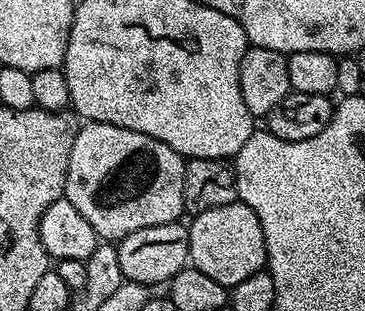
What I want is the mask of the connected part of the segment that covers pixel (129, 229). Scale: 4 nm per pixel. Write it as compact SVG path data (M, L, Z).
M89 121L81 124L74 147L70 147L70 167L66 171L64 197L79 211L82 219L94 227L97 238L108 243L119 243L126 235L142 231L142 227L181 220L180 213L185 212L182 199L184 163L185 158L150 135L114 127L110 123Z

